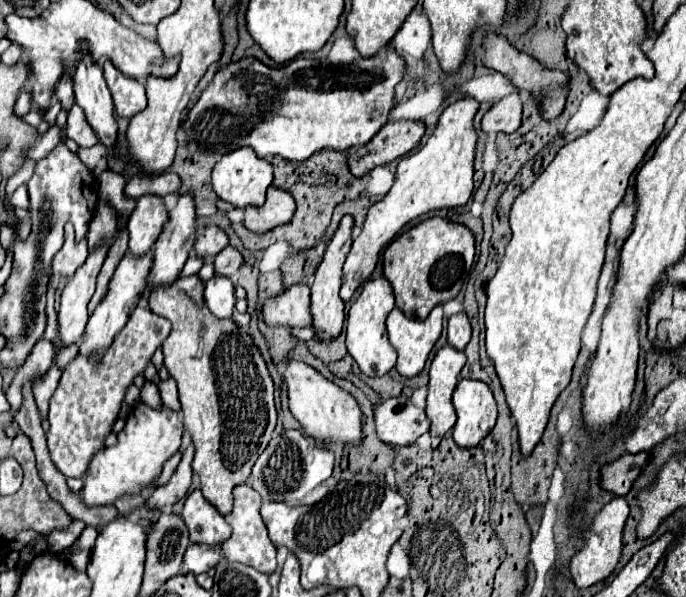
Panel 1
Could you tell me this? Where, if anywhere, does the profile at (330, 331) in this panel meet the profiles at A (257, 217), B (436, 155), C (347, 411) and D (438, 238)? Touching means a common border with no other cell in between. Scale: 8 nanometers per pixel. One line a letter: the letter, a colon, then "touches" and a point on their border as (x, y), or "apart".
A: apart
B: touches (342, 273)
C: apart
D: apart

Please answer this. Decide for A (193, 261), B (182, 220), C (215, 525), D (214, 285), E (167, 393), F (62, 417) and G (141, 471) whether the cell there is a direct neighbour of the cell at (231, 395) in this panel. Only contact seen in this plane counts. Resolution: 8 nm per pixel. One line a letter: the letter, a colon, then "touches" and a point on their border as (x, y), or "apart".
A: touches (187, 276)
B: touches (158, 284)
C: touches (211, 503)
D: touches (208, 308)
E: touches (177, 392)
F: touches (160, 317)
G: touches (181, 418)

